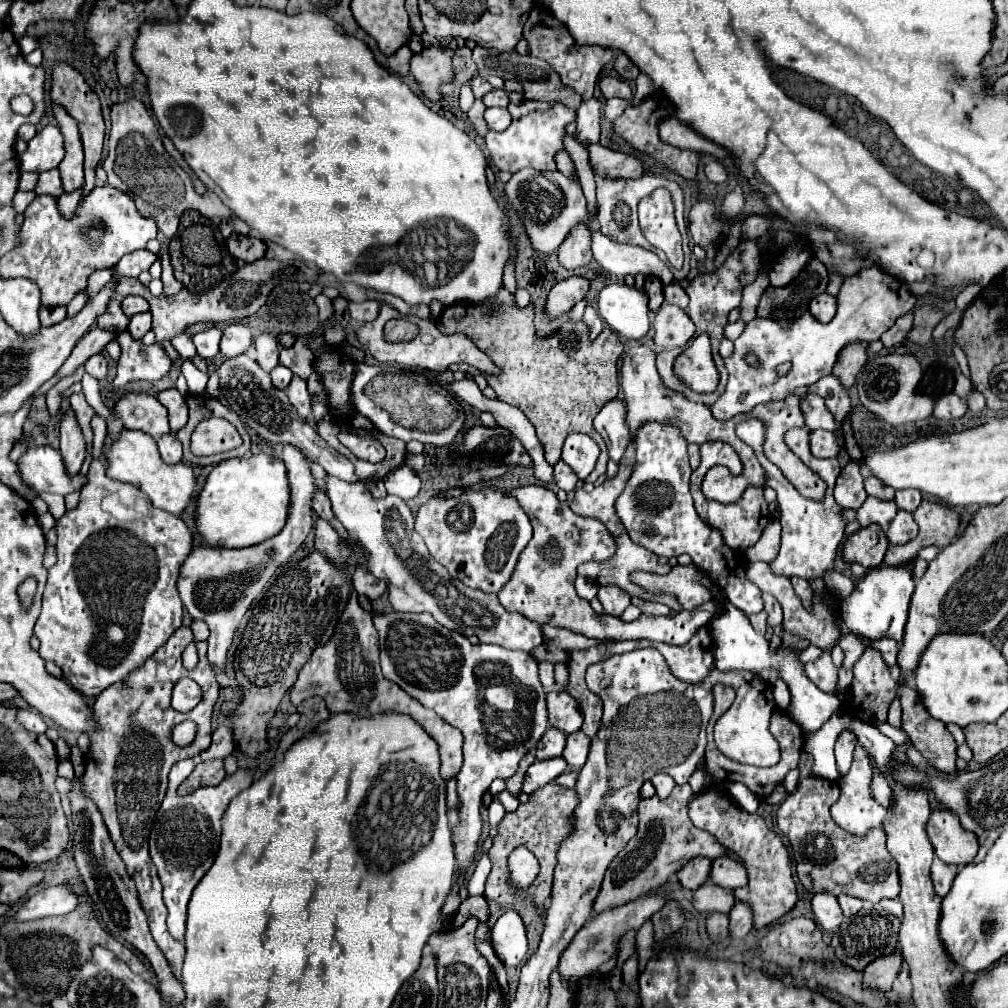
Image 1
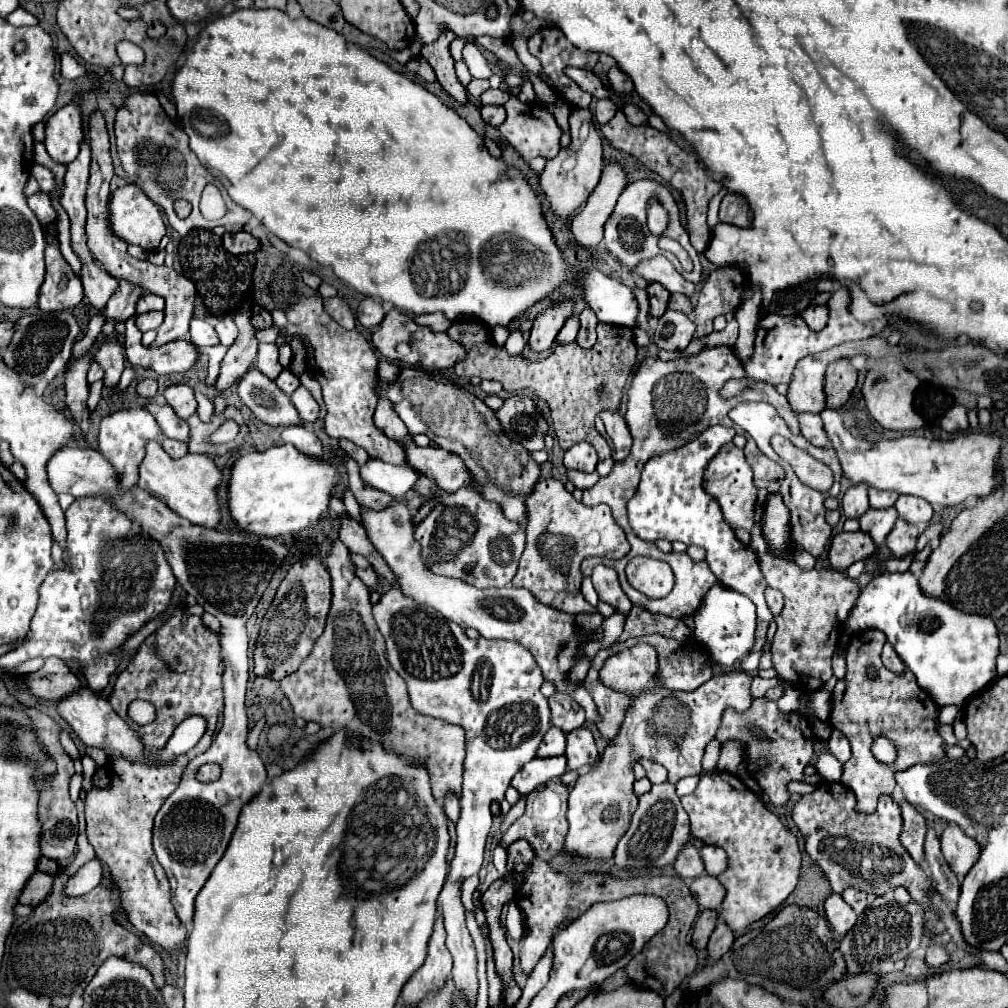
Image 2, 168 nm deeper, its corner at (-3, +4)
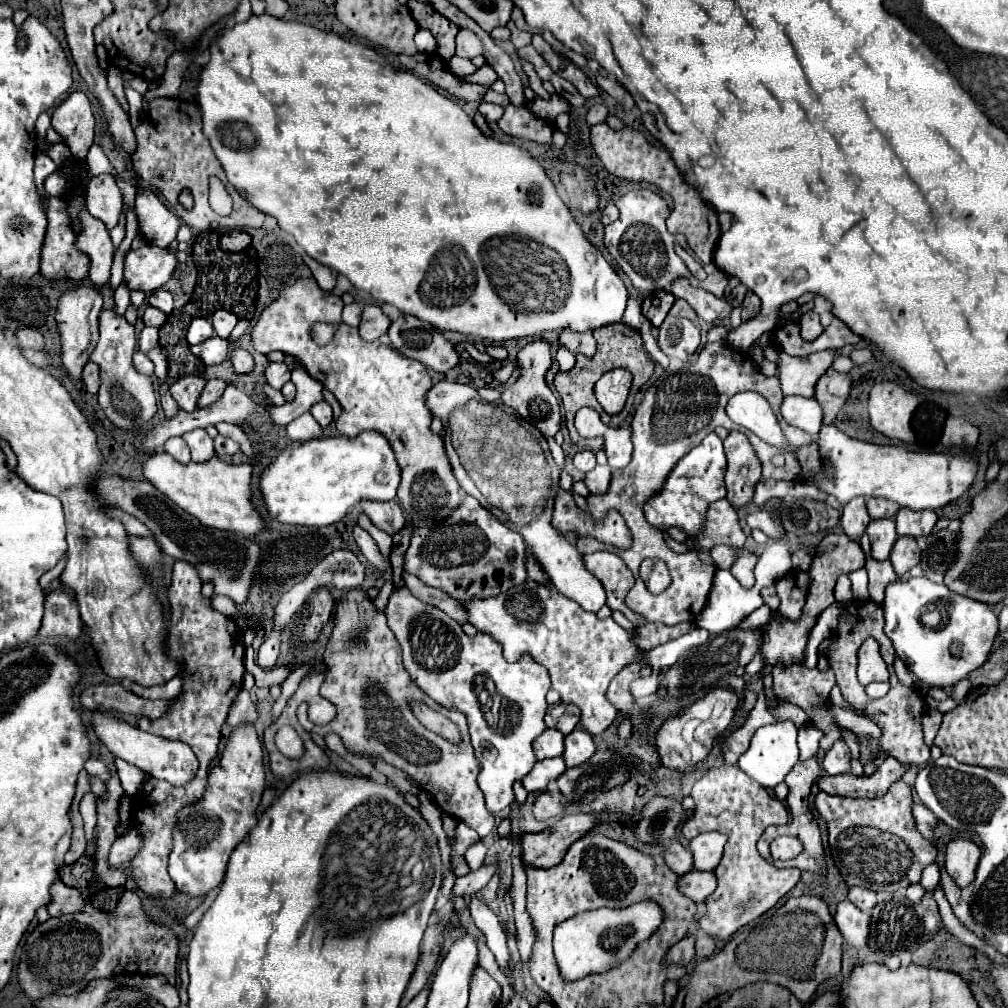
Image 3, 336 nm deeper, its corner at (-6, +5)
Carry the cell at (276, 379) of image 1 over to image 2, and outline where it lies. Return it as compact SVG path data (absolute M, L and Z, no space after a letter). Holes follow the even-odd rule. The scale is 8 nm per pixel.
M283 370L279 376L277 376L277 386L285 392L285 394L291 394L291 392L295 392L295 388L299 386L299 378L291 372L291 370Z

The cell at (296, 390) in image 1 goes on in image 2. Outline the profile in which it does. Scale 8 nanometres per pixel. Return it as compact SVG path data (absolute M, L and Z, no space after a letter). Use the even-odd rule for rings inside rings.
M299 386L293 394L291 394L291 402L293 406L297 408L299 416L305 420L305 422L315 422L317 414L319 414L319 406L315 402L315 398L311 396L311 392L305 388L305 386Z

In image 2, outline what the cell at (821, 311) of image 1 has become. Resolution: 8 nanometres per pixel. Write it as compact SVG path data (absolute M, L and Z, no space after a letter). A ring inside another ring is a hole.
M813 304L813 306L809 306L801 316L805 318L805 322L807 322L809 328L813 328L813 330L821 330L821 328L825 328L825 324L827 324L829 308L827 308L827 306Z

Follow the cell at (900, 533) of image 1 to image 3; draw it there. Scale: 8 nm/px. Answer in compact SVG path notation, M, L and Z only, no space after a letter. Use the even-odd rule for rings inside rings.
M898 537L890 561L894 565L894 571L898 573L898 577L902 577L904 573L908 573L914 565L920 563L920 549L916 545L916 539L908 539L908 537Z

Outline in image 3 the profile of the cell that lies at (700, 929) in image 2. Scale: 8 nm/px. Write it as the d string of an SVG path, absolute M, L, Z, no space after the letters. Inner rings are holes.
M684 937L680 943L672 945L666 955L668 965L690 965L694 959L694 941L696 937Z

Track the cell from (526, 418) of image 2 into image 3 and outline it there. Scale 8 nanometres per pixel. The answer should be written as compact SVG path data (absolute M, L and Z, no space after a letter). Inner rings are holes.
M546 341L528 343L516 357L516 369L518 369L520 377L510 387L506 387L502 391L502 401L506 405L510 405L512 409L516 409L520 417L524 417L534 427L538 427L544 437L554 437L560 431L560 403L558 403L556 395L550 391L550 387L546 385L546 379L544 379L546 371L552 365L550 349L552 349L552 345L546 343Z

